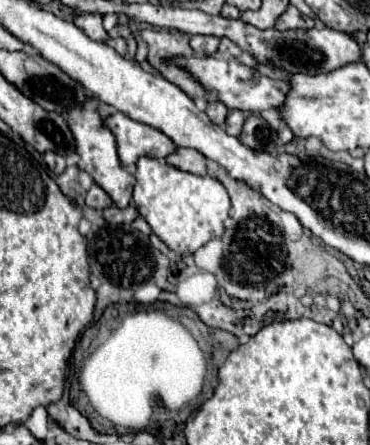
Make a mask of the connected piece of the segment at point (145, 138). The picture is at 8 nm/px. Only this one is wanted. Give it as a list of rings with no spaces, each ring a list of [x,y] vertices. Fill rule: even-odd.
[[[101,103],[99,110],[103,111],[105,126],[111,127],[115,139],[117,139],[117,149],[119,149],[119,159],[123,167],[137,163],[139,157],[155,157],[155,159],[165,159],[169,153],[177,149],[177,145],[159,129],[153,129],[145,123],[133,121],[125,113],[117,111],[114,107]]]

